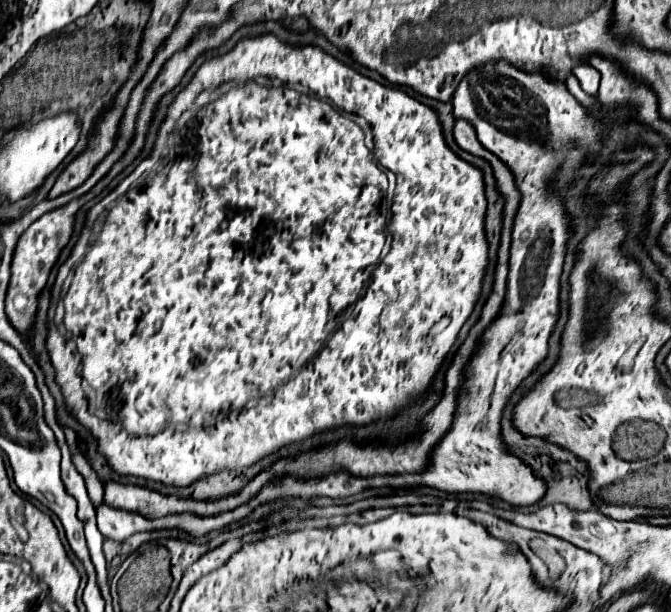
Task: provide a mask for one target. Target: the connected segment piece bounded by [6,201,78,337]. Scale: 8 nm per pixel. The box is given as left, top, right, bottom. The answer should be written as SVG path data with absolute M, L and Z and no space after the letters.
M70 201L58 209L44 213L38 221L34 221L18 239L14 249L12 265L10 265L10 281L6 291L6 315L14 329L18 329L24 337L28 337L28 327L32 325L32 307L36 307L36 295L46 285L48 265L46 261L56 261L58 251L68 243L74 223L74 213L78 211L78 201Z

